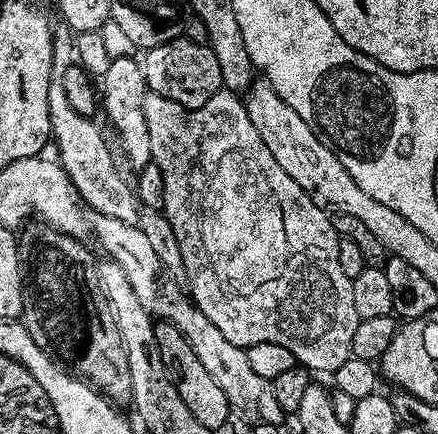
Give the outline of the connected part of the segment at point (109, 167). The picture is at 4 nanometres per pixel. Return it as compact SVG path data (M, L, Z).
M67 28L54 31L55 39L53 40L53 72L51 73L51 83L49 84L49 124L51 125L51 136L53 139L53 150L57 155L57 161L63 167L63 171L69 176L69 180L77 188L81 200L89 208L101 212L101 216L111 216L121 220L121 224L129 226L139 225L139 199L136 197L132 183L123 179L121 171L115 167L115 158L111 155L111 150L107 147L107 138L99 131L98 121L81 116L81 112L76 112L70 105L65 96L61 85L61 76L65 76L65 68L73 65L71 58L71 37L72 31Z

